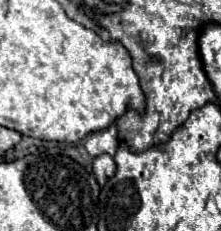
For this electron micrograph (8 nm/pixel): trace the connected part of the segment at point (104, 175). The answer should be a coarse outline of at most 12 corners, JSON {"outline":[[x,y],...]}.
{"outline":[[110,155],[94,159],[94,175],[100,187],[116,171]]}

